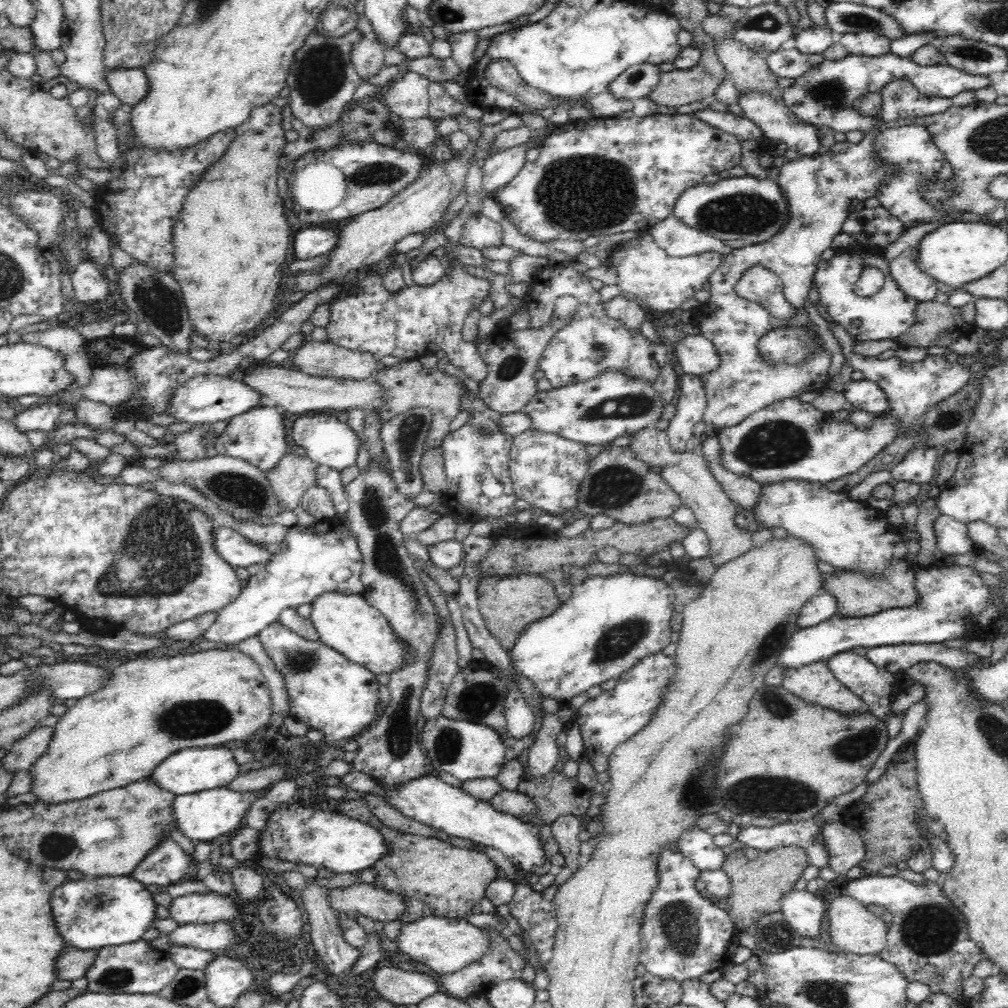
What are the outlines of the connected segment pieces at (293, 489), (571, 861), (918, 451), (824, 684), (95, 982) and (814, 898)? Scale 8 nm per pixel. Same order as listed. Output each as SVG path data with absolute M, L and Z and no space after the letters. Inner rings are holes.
M292 452L281 458L276 469L272 472L264 471L263 474L275 488L284 509L293 511L301 504L306 490L315 484L317 466L318 462L314 462L312 458L302 458Z
M568 814L564 816L560 815L552 822L552 836L558 842L559 853L564 856L568 868L557 871L559 876L545 893L545 896L558 888L565 881L565 877L577 867L577 858L581 843L580 839L578 839L578 834L584 829L584 821L585 819L579 816Z
M922 445L906 453L901 463L892 468L892 479L900 482L914 482L914 484L934 484L938 473L938 450L932 445Z
M826 661L814 662L801 669L784 669L780 686L794 696L845 715L870 713L858 695L848 690L830 671Z
M143 939L125 945L97 949L94 962L85 972L87 988L104 994L158 994L179 971L180 968L166 951L156 950L149 941Z
M792 888L781 898L781 911L784 920L787 920L788 924L802 935L802 938L820 939L820 924L827 910L825 903L825 899L818 898L818 895L806 889Z

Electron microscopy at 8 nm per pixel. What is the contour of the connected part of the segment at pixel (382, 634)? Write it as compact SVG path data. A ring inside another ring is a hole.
M324 592L312 603L309 619L318 631L322 644L337 650L348 661L364 666L375 675L398 673L406 669L417 654L412 645L393 633L389 621L380 611L369 606L361 594Z

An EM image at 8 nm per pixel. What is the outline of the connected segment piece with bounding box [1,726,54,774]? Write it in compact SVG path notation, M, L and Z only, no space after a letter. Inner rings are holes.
M38 726L8 746L8 753L1 759L5 769L13 771L13 774L29 771L30 766L46 752L53 734L54 727Z

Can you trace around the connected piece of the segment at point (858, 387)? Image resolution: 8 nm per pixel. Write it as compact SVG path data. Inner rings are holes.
M864 378L848 381L845 384L843 393L852 408L871 412L876 417L889 408L885 391L875 382Z

